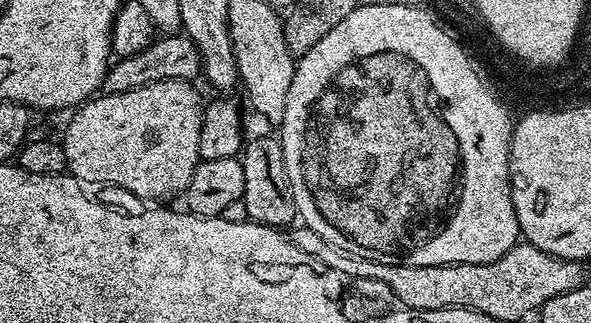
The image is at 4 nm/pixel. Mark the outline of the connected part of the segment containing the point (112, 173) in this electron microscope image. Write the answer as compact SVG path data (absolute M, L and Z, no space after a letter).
M186 80L159 81L125 93L99 94L74 109L61 143L67 159L67 172L80 181L116 184L147 202L167 202L170 196L186 193L189 178L199 165L199 139L204 105L199 104L196 85Z

